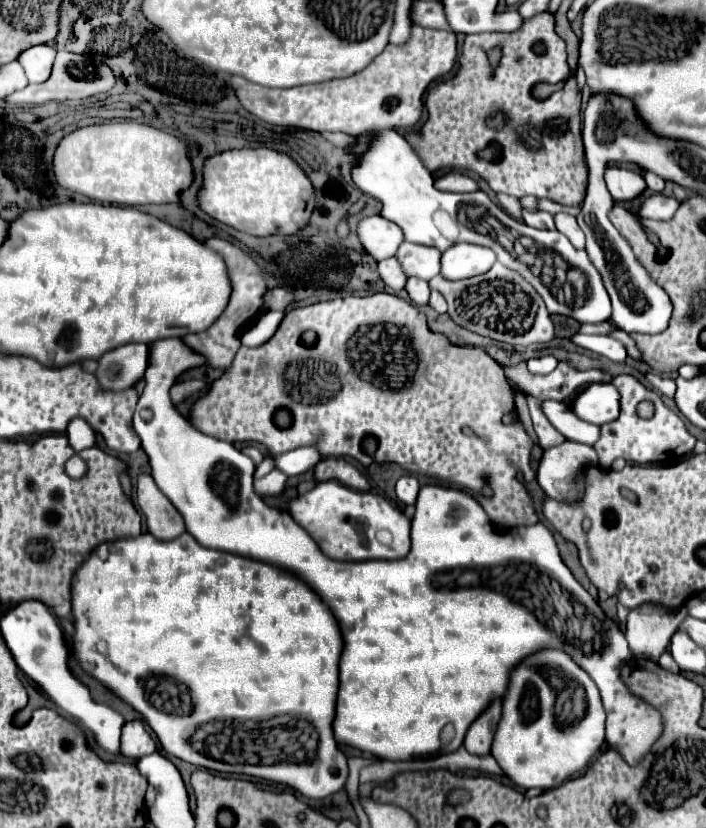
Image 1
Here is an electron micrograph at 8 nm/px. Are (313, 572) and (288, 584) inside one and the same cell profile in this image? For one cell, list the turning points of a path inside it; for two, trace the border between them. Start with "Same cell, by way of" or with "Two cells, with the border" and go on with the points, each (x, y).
Two cells, with the border (217, 550), (255, 558), (256, 560), (279, 566), (300, 577), (331, 608), (333, 615), (339, 622), (344, 646)

